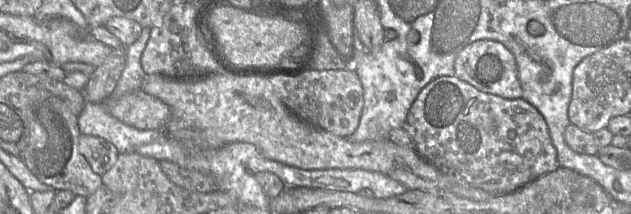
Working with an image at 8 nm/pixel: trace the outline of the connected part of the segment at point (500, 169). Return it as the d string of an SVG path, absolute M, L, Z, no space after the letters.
M455 75L437 77L420 91L407 114L402 129L406 131L411 138L414 150L425 161L433 165L443 174L461 179L461 181L464 181L469 186L482 189L491 195L506 195L512 193L535 179L553 172L560 167L557 160L557 152L552 143L547 123L541 113L533 105L523 98L506 99L497 95L479 91Z

